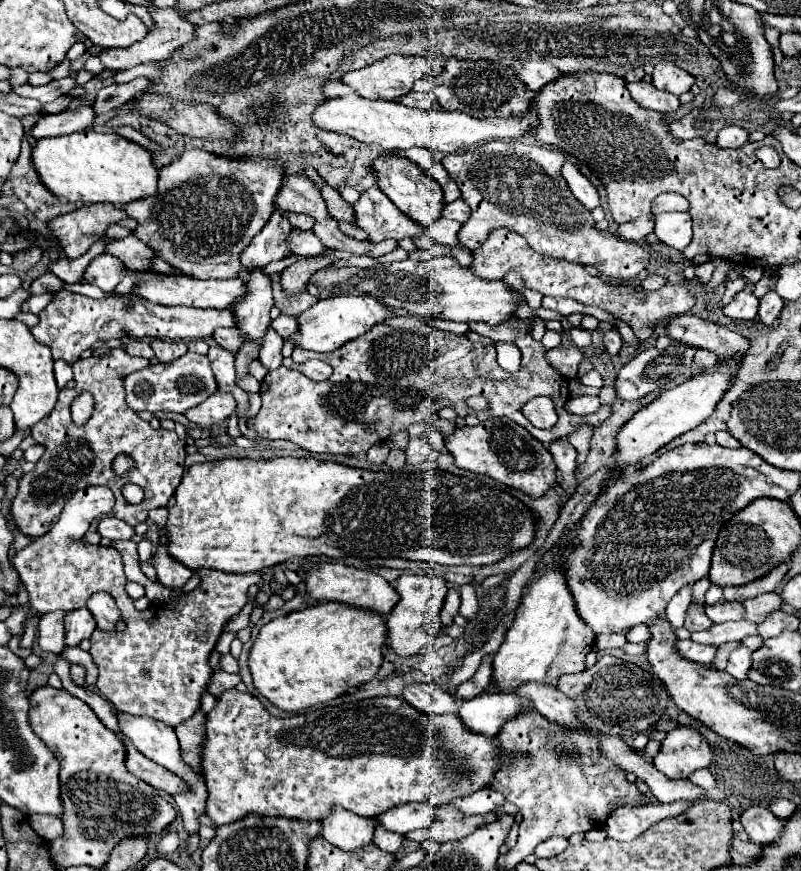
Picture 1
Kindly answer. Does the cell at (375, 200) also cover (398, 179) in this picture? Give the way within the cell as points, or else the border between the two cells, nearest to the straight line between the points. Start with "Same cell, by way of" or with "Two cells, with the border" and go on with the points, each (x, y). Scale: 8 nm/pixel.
Two cells, with the border (377, 185), (379, 190), (382, 190), (383, 194), (403, 214), (409, 216), (411, 220), (419, 222), (426, 229)

